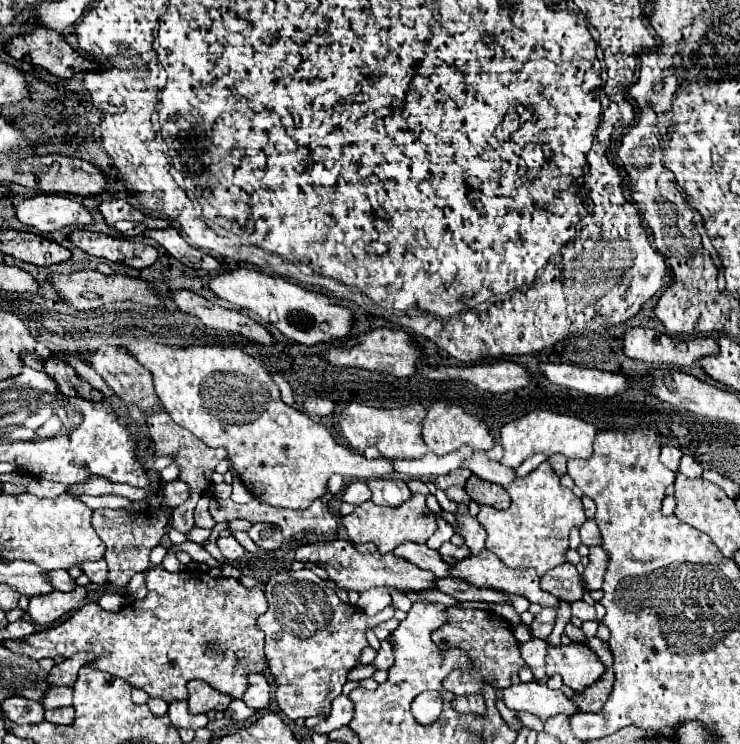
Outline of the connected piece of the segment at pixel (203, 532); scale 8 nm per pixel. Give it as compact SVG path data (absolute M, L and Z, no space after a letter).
M194 527L194 529L192 529L187 535L187 540L199 545L203 545L205 541L208 540L210 534L211 534L210 529L202 529Z

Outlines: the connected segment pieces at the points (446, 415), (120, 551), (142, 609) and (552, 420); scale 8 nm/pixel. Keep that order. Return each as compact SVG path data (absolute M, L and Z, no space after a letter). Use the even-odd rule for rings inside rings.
M435 401L429 407L427 417L423 421L423 439L429 445L429 449L435 451L437 455L453 453L453 451L461 449L463 445L471 445L473 451L489 451L495 445L495 439L485 421L469 415L463 407L449 403L449 401Z
M133 501L127 509L97 509L93 511L93 529L105 543L105 561L109 567L107 581L113 587L125 587L135 573L141 573L149 565L149 553L159 545L161 537L167 533L167 515L161 509L153 509L147 501Z
M161 565L145 571L145 585L149 591L147 597L125 605L117 613L107 613L97 603L87 603L61 625L37 631L23 641L7 639L3 641L3 647L29 655L35 661L45 657L53 659L57 655L71 657L79 651L95 653L91 667L121 677L129 685L143 689L151 697L161 697L167 703L175 699L187 699L185 687L191 679L203 679L213 689L241 699L243 691L247 689L247 673L263 673L267 667L263 655L263 633L257 627L257 617L267 611L265 593L259 587L245 589L237 579L231 577L211 577L203 571L169 573Z
M531 411L527 415L523 415L521 419L515 419L507 425L503 425L501 429L501 445L505 449L505 455L501 459L503 465L515 469L519 467L527 457L535 455L535 453L545 453L545 455L553 455L553 453L561 453L565 457L581 457L587 459L593 453L593 441L595 441L595 425L581 421L575 415L563 415L557 411Z

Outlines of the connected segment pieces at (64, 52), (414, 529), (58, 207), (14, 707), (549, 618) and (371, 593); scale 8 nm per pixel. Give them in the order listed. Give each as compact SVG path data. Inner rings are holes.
M43 27L13 37L5 45L5 51L17 61L41 67L61 79L97 69L97 63L85 59L75 49L71 49L61 33Z
M413 493L401 507L395 507L395 509L379 507L379 505L373 505L373 501L365 501L353 513L345 515L341 523L345 525L345 531L351 543L375 543L381 555L391 553L397 545L405 541L425 543L437 529L437 517L427 509L425 495L417 495L417 493Z
M35 195L23 199L15 207L15 217L23 225L35 227L41 233L51 233L65 225L81 229L93 221L91 213L83 205L61 195Z
M9 697L3 703L5 717L17 725L37 725L43 721L43 705L39 701L23 699L23 697Z
M543 609L539 615L535 615L533 623L531 623L531 635L537 637L537 639L547 639L549 633L553 631L553 625L555 625L555 615L557 615L557 609Z
M385 587L367 589L361 593L361 597L357 601L357 609L361 609L365 615L375 615L375 613L383 611L387 605L391 605L391 595L389 595L389 589L385 589Z

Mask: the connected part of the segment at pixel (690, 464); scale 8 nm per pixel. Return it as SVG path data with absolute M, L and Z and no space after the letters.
M685 455L685 457L681 459L681 467L679 467L679 471L683 471L685 477L691 477L691 479L701 477L701 473L703 473L701 465L699 465L693 457L689 457L689 455Z

